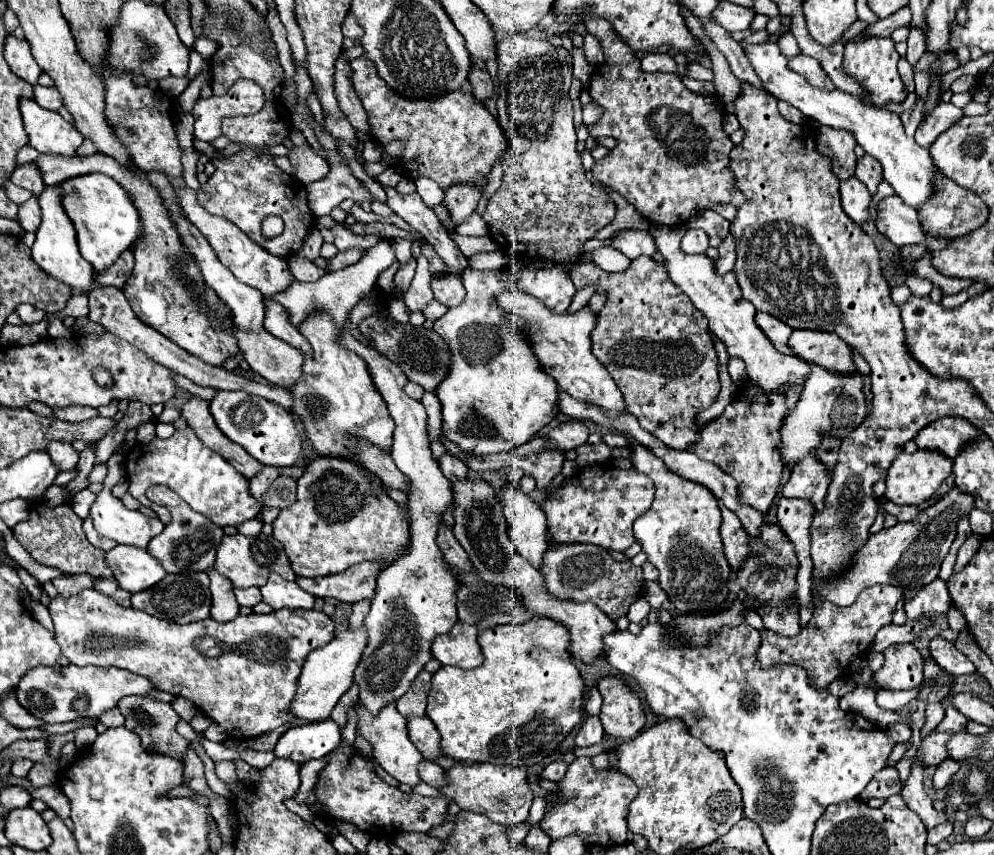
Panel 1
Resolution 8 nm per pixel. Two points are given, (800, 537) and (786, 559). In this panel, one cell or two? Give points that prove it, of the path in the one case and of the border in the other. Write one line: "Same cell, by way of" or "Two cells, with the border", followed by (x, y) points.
Two cells, with the border (777, 523), (782, 528), (782, 531), (786, 533), (786, 537), (789, 537), (790, 541), (794, 544), (795, 552), (800, 562), (797, 574), (799, 613)

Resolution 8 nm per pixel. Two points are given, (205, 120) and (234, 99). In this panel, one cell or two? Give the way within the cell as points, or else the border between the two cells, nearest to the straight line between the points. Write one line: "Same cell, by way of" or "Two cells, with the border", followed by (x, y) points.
Same cell, by way of (222, 111)

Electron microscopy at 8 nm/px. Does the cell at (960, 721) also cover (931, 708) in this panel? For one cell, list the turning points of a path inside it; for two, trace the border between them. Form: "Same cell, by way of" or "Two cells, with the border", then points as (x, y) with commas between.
Two cells, with the border (933, 732), (933, 730), (942, 722), (942, 720), (945, 717), (945, 708), (941, 702)

